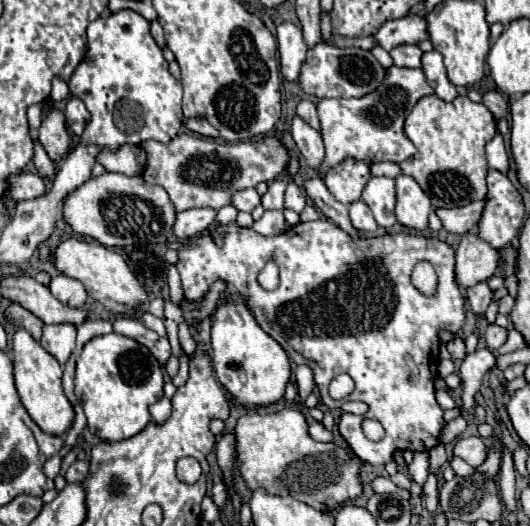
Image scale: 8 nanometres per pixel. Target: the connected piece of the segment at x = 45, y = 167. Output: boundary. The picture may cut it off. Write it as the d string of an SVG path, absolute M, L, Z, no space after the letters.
M34 141L34 147L36 147L36 153L34 153L34 165L38 169L38 175L40 177L52 177L56 173L56 167L54 163L50 161L50 157L46 155L46 151L42 149L42 145L38 141Z

